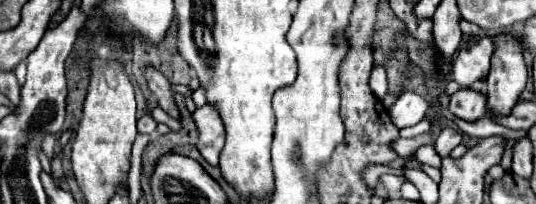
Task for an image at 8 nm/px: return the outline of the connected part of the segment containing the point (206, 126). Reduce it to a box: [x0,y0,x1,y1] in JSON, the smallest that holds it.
[193,105,223,165]

